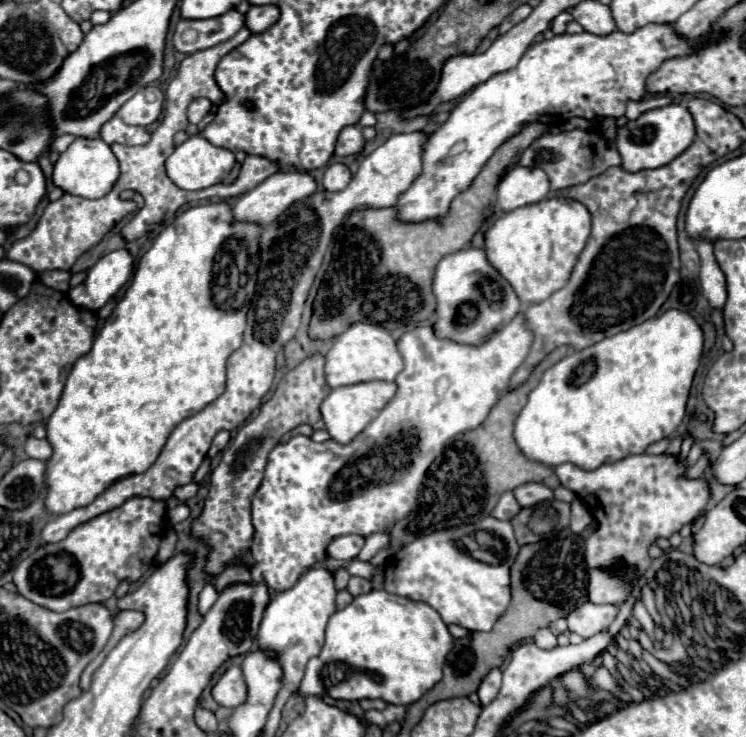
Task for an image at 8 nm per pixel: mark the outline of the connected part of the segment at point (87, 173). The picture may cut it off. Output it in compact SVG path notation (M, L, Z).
M76 138L68 146L68 150L62 152L60 158L56 160L54 172L52 172L52 182L66 194L74 194L74 196L82 196L82 198L102 198L112 190L114 182L118 180L118 174L120 174L118 160L104 140Z

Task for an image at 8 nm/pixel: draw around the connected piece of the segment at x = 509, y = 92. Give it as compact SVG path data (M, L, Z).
M648 24L642 26L630 34L614 30L606 36L596 36L590 32L580 34L562 34L554 36L550 40L542 40L532 44L526 54L520 58L518 66L500 74L494 74L486 82L478 84L470 94L466 94L460 104L452 110L450 118L430 134L426 146L424 146L424 164L422 164L422 176L398 198L398 220L402 222L422 222L432 220L438 216L444 216L448 212L450 202L454 196L458 196L462 190L470 186L470 182L478 176L482 166L488 162L488 158L494 154L494 150L520 132L520 128L528 122L542 122L548 126L560 126L566 120L580 116L586 120L604 120L604 118L620 118L624 116L626 104L630 100L642 100L646 90L646 78L656 72L662 62L670 58L682 58L692 56L698 50L706 48L708 44L716 44L726 36L726 32L710 30L696 40L688 40L672 24Z

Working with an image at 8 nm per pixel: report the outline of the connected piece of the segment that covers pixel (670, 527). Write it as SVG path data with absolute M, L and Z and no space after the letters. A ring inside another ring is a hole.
M634 454L614 464L604 464L600 470L580 470L574 464L556 466L562 486L576 492L588 506L598 528L586 540L588 568L602 570L632 570L632 586L650 568L650 546L658 538L670 538L682 526L692 524L704 514L712 488L704 478L686 476L688 462L672 454Z

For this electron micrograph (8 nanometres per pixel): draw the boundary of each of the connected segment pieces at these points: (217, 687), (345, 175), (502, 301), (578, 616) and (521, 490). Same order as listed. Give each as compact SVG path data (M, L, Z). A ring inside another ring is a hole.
M230 666L212 688L212 696L220 706L238 708L246 702L246 682L242 680L240 666Z
M332 164L332 166L326 168L322 184L324 184L324 188L328 192L340 192L340 190L344 190L348 186L350 178L352 178L350 170L344 164Z
M464 248L438 262L434 274L434 296L438 300L436 322L432 326L434 334L458 344L480 344L520 312L520 300L514 290L510 292L508 282L488 264L484 250L476 248Z
M584 602L574 612L570 612L570 616L566 616L566 622L570 632L580 634L582 638L590 638L606 630L614 622L616 614L618 614L618 606L612 604L598 606L592 602Z
M528 482L528 484L522 484L514 490L514 496L518 500L518 504L522 508L528 508L528 506L534 506L538 502L544 502L544 500L552 500L552 490L544 484L538 484L538 482Z

